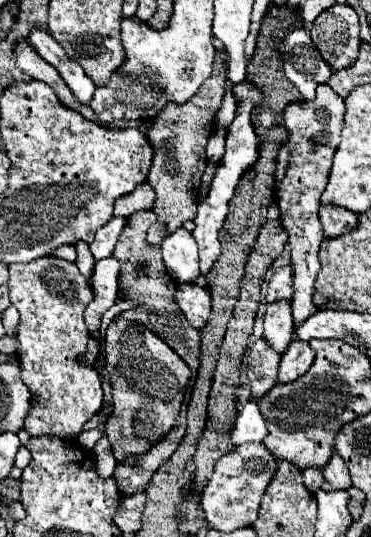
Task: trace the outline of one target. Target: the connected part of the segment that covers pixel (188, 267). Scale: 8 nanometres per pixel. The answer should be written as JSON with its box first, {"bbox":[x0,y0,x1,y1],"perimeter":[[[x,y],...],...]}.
{"bbox":[162,238,200,282],"perimeter":[[[166,238],[162,244],[162,258],[168,272],[178,282],[194,282],[200,276],[194,238]]]}

